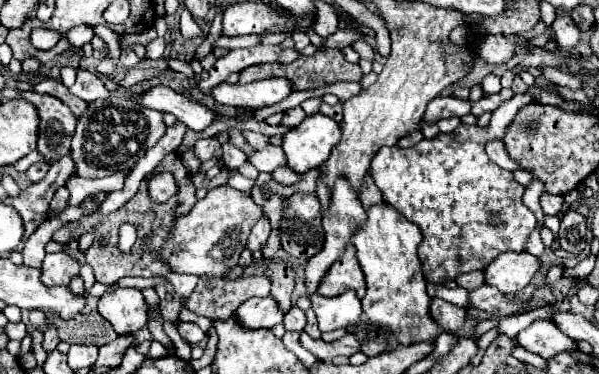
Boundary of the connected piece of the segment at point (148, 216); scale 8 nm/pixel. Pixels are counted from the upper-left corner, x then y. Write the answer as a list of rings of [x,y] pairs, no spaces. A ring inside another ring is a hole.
[[[177,152],[167,154],[167,156],[159,162],[159,166],[157,166],[155,170],[157,170],[157,172],[163,172],[163,170],[173,172],[173,174],[175,174],[175,180],[177,180],[177,184],[179,184],[179,194],[173,196],[171,200],[163,202],[163,204],[155,204],[155,202],[151,202],[149,196],[147,196],[147,180],[145,180],[143,186],[139,186],[139,192],[127,202],[127,206],[123,206],[121,210],[111,212],[111,214],[107,214],[107,216],[101,218],[101,222],[93,228],[93,232],[97,234],[97,238],[99,238],[103,232],[109,236],[109,240],[111,240],[111,238],[117,238],[117,230],[119,230],[119,226],[121,226],[123,222],[133,224],[133,226],[137,228],[137,236],[139,236],[137,242],[135,242],[135,246],[133,246],[133,250],[131,250],[129,254],[123,254],[123,252],[117,248],[115,242],[109,242],[105,248],[101,248],[99,242],[93,242],[93,246],[85,252],[87,264],[93,268],[95,280],[101,282],[101,284],[115,284],[117,280],[121,280],[121,278],[125,278],[125,276],[143,276],[143,278],[149,278],[149,276],[171,274],[171,270],[167,270],[167,266],[163,266],[163,262],[159,262],[157,250],[159,250],[159,246],[165,242],[163,238],[165,238],[165,234],[169,234],[167,228],[171,226],[173,218],[177,218],[177,216],[181,216],[181,214],[187,214],[187,212],[193,208],[193,204],[197,202],[197,198],[195,198],[195,186],[193,186],[193,182],[191,182],[191,174],[189,174],[187,168],[183,166],[181,156],[179,156]]]

